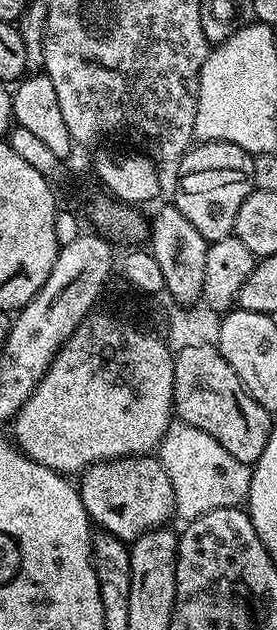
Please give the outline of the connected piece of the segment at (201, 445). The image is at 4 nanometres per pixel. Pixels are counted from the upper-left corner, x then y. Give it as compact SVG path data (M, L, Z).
M174 422L162 433L162 443L156 449L164 470L168 470L168 479L172 481L174 510L177 519L189 522L208 514L208 510L237 508L250 499L251 465L232 458L212 434L196 430L196 426Z

